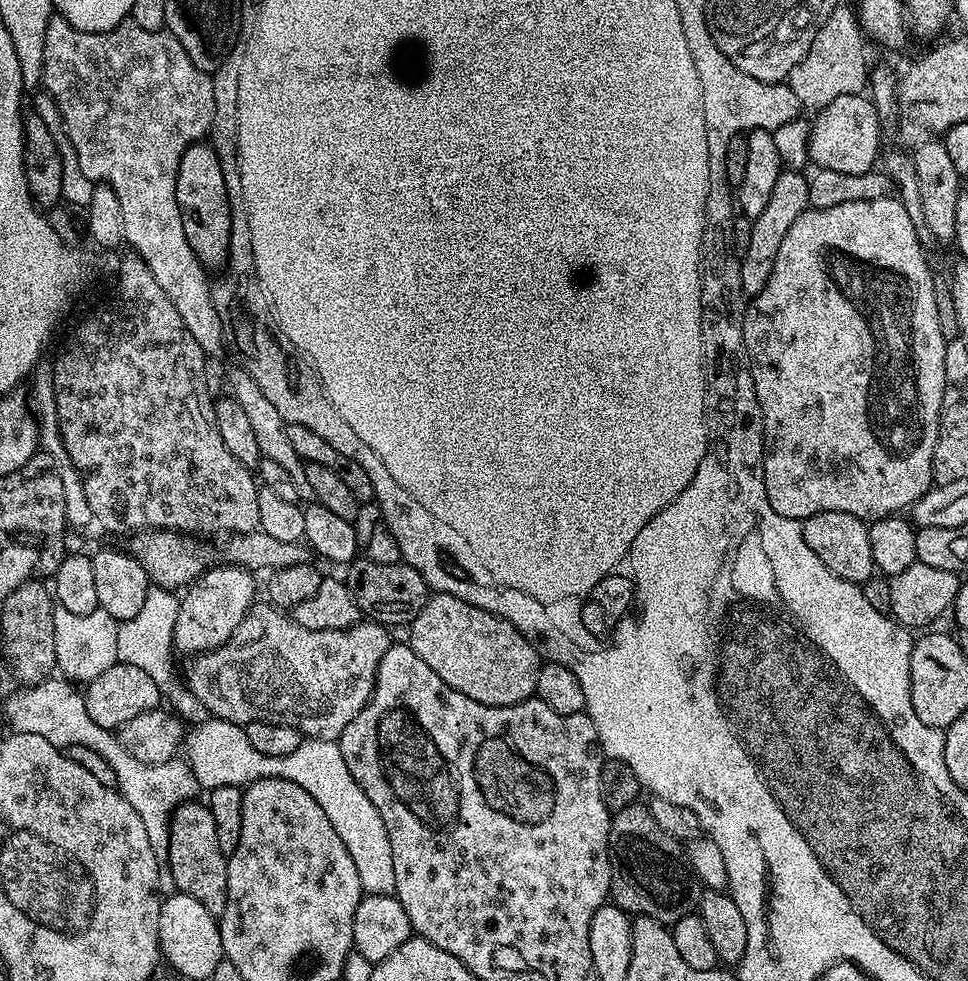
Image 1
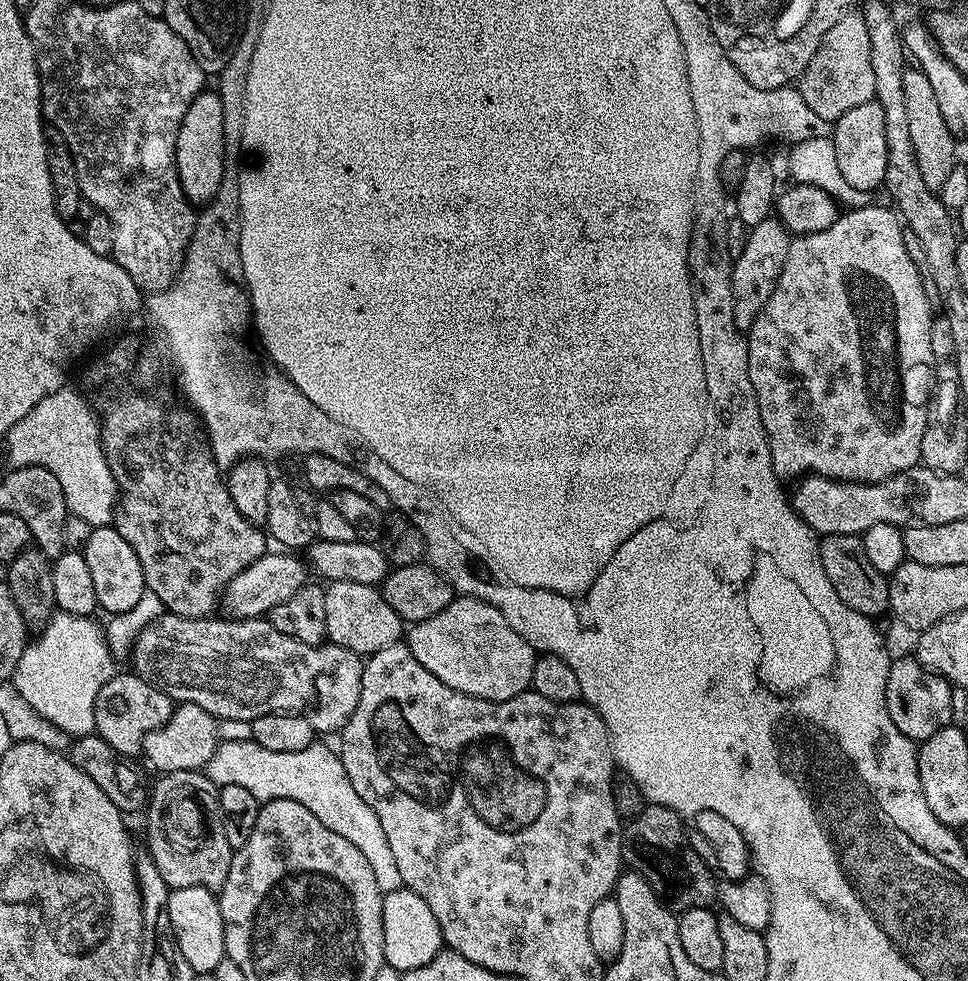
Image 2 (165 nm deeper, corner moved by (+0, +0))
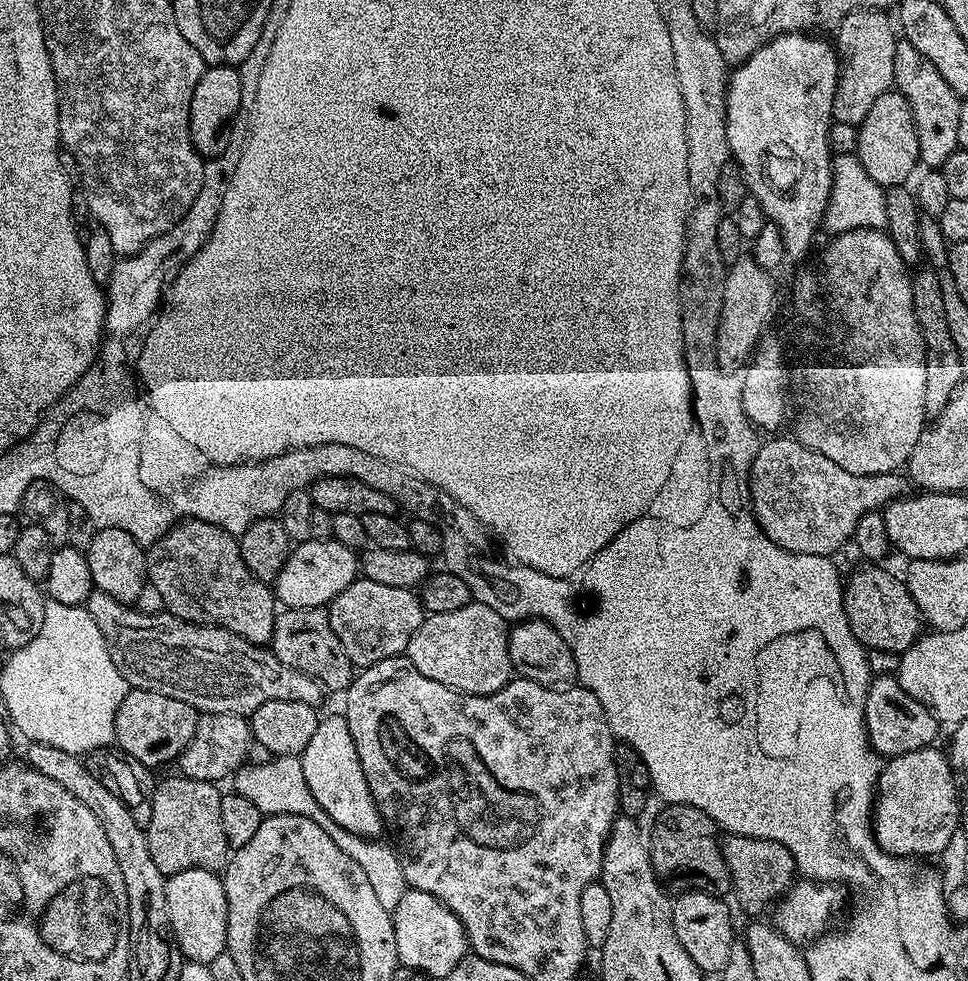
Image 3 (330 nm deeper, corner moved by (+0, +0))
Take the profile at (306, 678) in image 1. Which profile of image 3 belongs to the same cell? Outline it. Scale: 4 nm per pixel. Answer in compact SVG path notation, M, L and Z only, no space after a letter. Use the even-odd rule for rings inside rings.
M93 590L86 605L90 618L102 630L102 638L106 638L106 646L110 650L110 658L114 658L114 666L122 674L129 689L141 688L158 694L166 694L166 698L178 698L178 702L186 702L195 708L197 713L229 712L247 717L262 702L306 702L313 706L326 695L325 689L313 676L286 666L274 655L271 647L252 644L246 638L234 634L225 628L217 628L207 624L191 624L188 620L179 620L167 614L148 615L126 606L110 594Z

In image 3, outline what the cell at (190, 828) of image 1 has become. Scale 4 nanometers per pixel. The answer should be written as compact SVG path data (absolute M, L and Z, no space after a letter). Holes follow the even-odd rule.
M175 775L161 779L152 795L152 807L146 819L150 855L166 878L182 870L223 869L230 859L230 849L222 831L221 789L216 789L219 787L210 780Z

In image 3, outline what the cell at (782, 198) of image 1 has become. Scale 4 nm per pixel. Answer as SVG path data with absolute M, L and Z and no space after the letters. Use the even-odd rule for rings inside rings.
M748 254L727 265L722 310L716 327L716 361L724 372L740 372L765 335L764 327L768 324L772 306L776 302L776 284L772 276L769 269L758 266L758 262Z

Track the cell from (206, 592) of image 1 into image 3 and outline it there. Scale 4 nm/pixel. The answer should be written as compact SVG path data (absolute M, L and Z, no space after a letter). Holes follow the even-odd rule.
M333 539L302 540L289 551L286 562L274 582L274 591L277 601L284 608L322 608L331 604L334 598L338 598L338 594L342 594L342 590L346 590L346 586L354 583L360 571L361 561L358 559L357 549L342 546L342 542Z

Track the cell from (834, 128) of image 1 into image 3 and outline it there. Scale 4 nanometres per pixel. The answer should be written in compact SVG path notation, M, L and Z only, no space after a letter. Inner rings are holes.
M899 90L883 92L870 106L870 114L858 125L858 146L855 156L865 167L866 173L885 190L896 185L907 185L912 171L920 164L918 154L918 134L914 128L914 118L910 102Z

